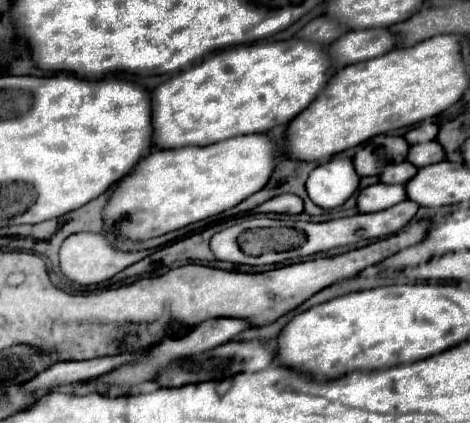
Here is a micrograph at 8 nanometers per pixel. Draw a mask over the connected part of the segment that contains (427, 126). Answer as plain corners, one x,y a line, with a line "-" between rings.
427,119
427,121
419,123
417,127
413,127
413,129
405,135
405,139
407,139
411,145
417,145
417,143
425,143
425,141
437,139
437,133
439,133
439,127
437,127
431,119

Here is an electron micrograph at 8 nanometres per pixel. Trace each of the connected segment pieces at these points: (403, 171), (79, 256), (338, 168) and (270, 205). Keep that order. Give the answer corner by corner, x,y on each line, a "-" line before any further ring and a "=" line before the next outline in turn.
403,161
403,163
393,163
393,165
385,167
385,171
381,173
381,181
405,185
409,179
413,179
413,175
417,175
417,167
413,167
413,163
409,163
409,161
=
75,233
67,237
61,245
59,259
61,259
61,271
75,283
81,285
97,285
103,281
109,281
115,277
119,271
127,269
129,265
145,259
151,255
155,249
145,249
145,251
121,251
117,249
105,235
101,233
=
335,155
331,161
315,167
309,173
307,193
315,205
335,209
359,189
359,179
361,177
357,175
353,161
349,157
=
293,193
277,195
253,209
253,213
287,213
287,215
297,215
301,211
303,211
303,201
301,201
301,197
297,197

